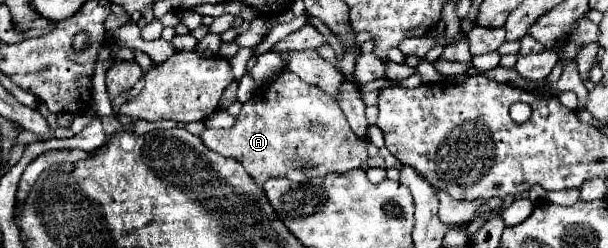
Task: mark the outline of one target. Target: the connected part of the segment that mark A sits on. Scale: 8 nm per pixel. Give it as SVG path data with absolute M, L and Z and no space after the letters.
M284 70L282 86L258 90L252 100L244 102L232 128L206 128L200 140L210 150L240 160L258 186L272 176L286 176L292 182L304 182L320 178L320 174L348 172L360 168L368 160L368 144L352 134L338 102L328 98L318 86L308 86L290 70Z

